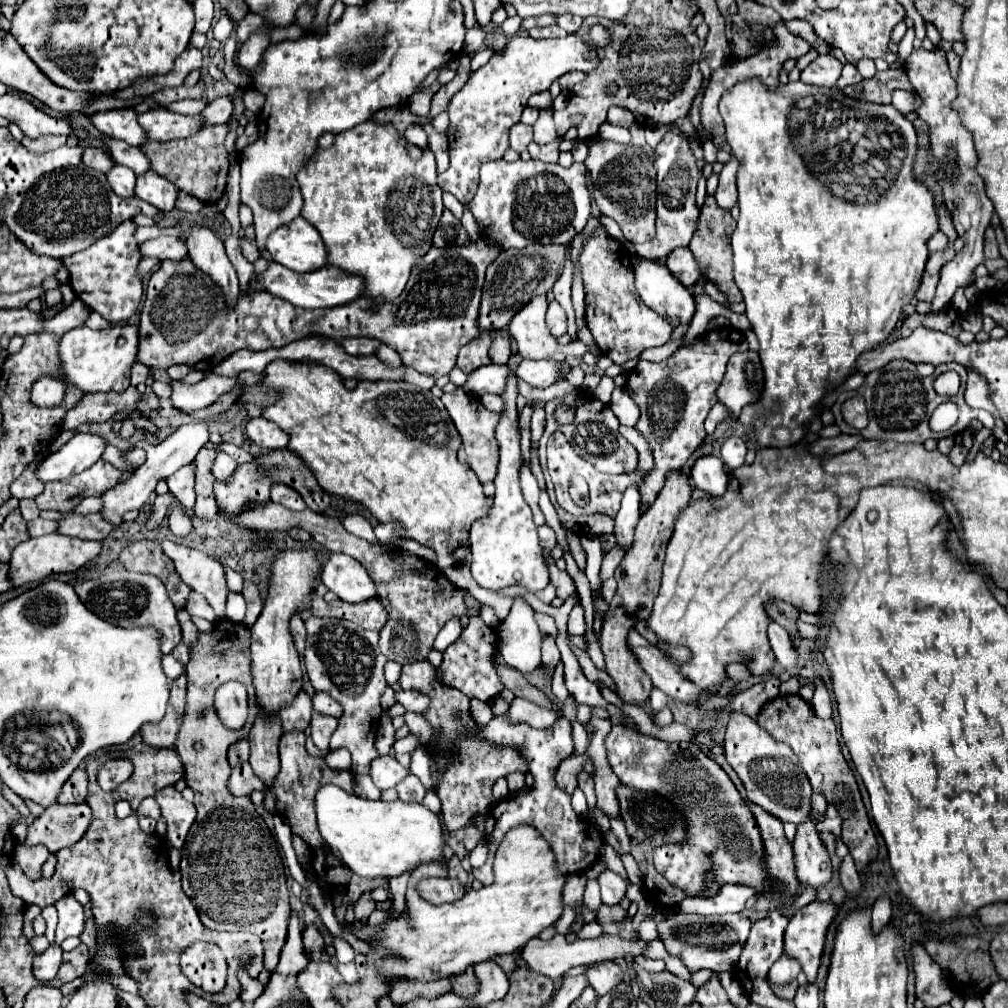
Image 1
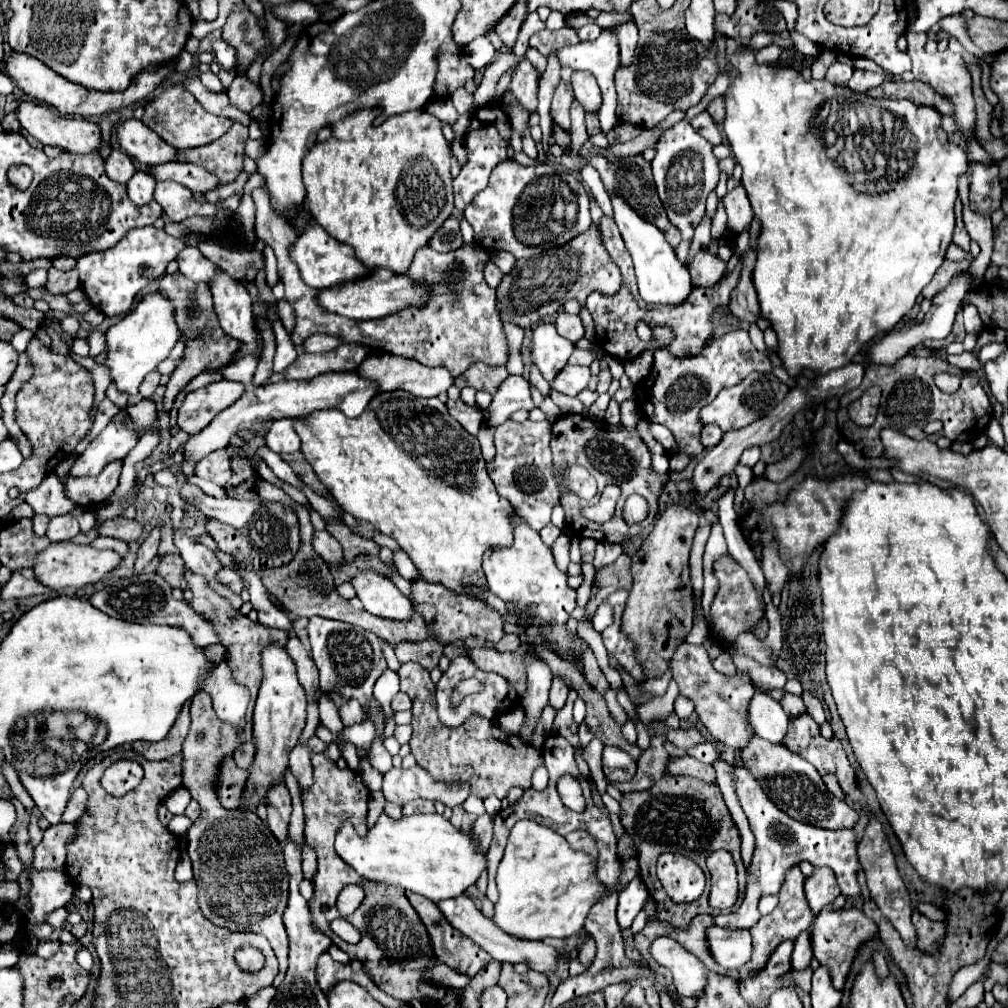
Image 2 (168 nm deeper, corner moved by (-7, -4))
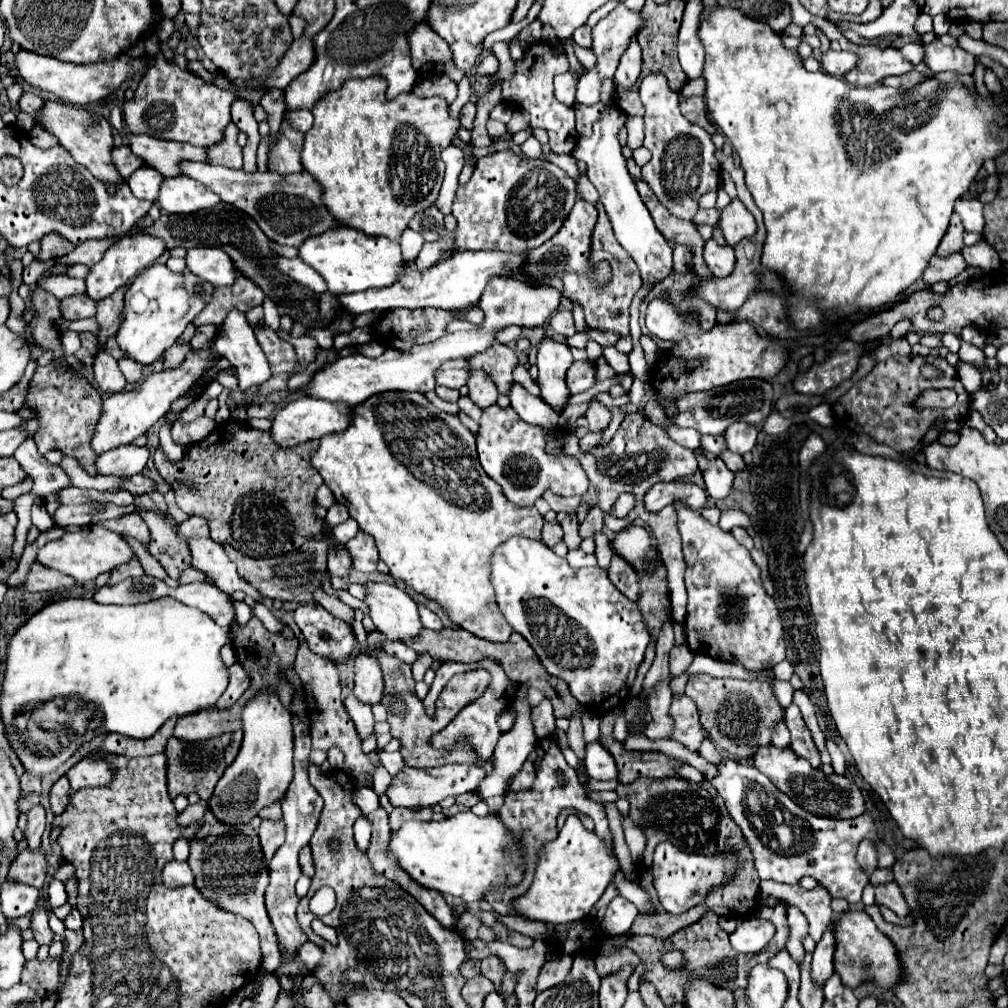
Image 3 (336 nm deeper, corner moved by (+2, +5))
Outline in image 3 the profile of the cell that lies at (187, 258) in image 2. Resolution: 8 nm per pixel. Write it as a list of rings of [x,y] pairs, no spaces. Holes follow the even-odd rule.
[[[212,247],[190,249],[186,257],[186,265],[192,273],[204,277],[214,287],[234,285],[236,281],[234,263],[228,257],[228,253],[224,253],[222,249],[212,249]]]

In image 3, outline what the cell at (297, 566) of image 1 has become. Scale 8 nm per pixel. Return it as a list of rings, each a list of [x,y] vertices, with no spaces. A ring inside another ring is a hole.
[[[268,691],[248,701],[242,709],[244,741],[234,763],[224,771],[210,799],[210,811],[228,825],[250,823],[264,807],[280,801],[292,781],[292,717],[280,699]]]

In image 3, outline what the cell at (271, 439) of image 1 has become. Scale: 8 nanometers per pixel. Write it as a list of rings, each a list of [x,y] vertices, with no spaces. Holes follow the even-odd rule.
[[[300,397],[298,401],[288,403],[286,407],[282,407],[276,417],[274,417],[274,425],[272,425],[272,437],[278,445],[282,447],[294,447],[300,445],[304,441],[310,439],[320,439],[328,433],[338,433],[344,431],[348,427],[348,423],[352,423],[352,405],[336,405],[332,401],[320,401],[314,397]]]

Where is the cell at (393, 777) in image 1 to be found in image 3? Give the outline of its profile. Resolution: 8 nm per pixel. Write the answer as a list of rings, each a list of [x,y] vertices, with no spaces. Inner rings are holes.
[[[452,763],[452,765],[442,765],[436,769],[414,769],[414,767],[404,767],[390,783],[386,795],[392,805],[396,807],[432,807],[440,803],[444,797],[458,797],[462,793],[476,791],[480,781],[486,777],[486,771],[476,765],[476,763]]]

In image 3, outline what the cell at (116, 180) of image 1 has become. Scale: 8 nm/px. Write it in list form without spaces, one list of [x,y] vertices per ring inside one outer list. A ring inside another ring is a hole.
[[[148,165],[140,167],[138,171],[132,173],[132,177],[128,177],[128,185],[130,185],[132,193],[134,193],[138,199],[148,199],[148,201],[152,201],[152,203],[154,203],[156,197],[158,197],[160,181],[164,181],[164,177],[162,177],[156,169],[152,169],[152,167],[148,167]]]

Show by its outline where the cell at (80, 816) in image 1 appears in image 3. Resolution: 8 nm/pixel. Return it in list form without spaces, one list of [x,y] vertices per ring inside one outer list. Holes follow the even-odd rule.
[[[42,849],[38,851],[22,851],[10,871],[8,871],[8,881],[16,881],[16,883],[24,883],[24,885],[32,885],[36,889],[44,887],[46,881],[46,855]]]

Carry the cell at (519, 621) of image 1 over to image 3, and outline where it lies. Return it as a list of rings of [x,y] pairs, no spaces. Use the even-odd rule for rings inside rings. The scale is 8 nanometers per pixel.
[[[520,685],[520,691],[518,691],[518,697],[514,701],[514,707],[518,711],[518,719],[516,719],[516,725],[512,731],[508,733],[502,733],[496,749],[494,749],[494,755],[492,755],[492,773],[480,783],[478,787],[478,795],[482,799],[488,799],[488,797],[494,797],[494,795],[506,795],[508,793],[508,785],[512,783],[512,777],[516,777],[516,773],[522,769],[528,753],[534,749],[536,745],[536,735],[534,735],[534,727],[532,727],[532,721],[530,721],[530,707],[526,703],[526,697],[524,697],[524,689],[526,685]]]

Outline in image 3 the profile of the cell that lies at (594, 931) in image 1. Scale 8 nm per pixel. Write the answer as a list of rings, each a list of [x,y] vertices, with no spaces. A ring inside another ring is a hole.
[[[558,955],[552,959],[552,963],[546,961],[546,965],[542,967],[542,971],[538,975],[536,987],[534,987],[536,993],[560,985],[566,979],[566,975],[570,973],[570,969],[572,969],[572,955]]]

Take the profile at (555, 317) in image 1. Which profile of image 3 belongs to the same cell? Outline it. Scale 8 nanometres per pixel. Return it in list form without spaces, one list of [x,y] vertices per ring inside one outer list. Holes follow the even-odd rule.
[[[556,311],[556,313],[552,315],[552,319],[548,321],[548,325],[550,325],[556,333],[560,333],[560,335],[564,335],[564,337],[572,337],[572,335],[576,333],[576,329],[574,329],[574,319],[572,319],[572,313],[570,313],[570,311]]]

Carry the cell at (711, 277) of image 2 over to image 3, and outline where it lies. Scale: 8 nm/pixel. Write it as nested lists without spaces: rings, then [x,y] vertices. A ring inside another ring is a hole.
[[[714,239],[706,241],[704,259],[716,277],[728,277],[736,265],[734,249],[728,245],[718,245]]]

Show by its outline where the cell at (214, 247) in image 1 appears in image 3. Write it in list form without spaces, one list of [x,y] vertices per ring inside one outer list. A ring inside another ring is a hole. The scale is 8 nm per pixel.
[[[240,311],[228,313],[224,325],[218,331],[214,349],[232,363],[242,391],[252,385],[262,385],[272,377],[268,359],[254,337],[254,329]]]

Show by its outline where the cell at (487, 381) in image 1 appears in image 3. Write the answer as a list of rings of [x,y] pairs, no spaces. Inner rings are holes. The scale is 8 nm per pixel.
[[[512,385],[510,389],[512,409],[530,425],[540,425],[544,429],[554,429],[558,425],[558,413],[546,405],[540,397],[530,395],[522,385]]]

